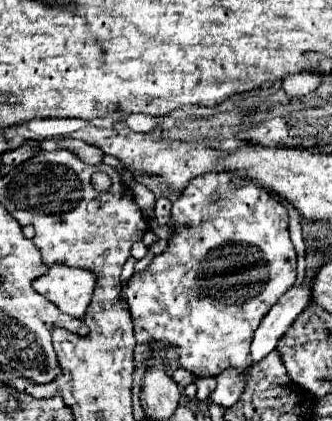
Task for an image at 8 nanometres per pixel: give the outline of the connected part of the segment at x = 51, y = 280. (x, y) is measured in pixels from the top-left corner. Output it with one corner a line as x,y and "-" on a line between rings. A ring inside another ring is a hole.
52,265
48,275
34,281
34,289
64,313
82,319
90,305
96,279
96,273
80,267

